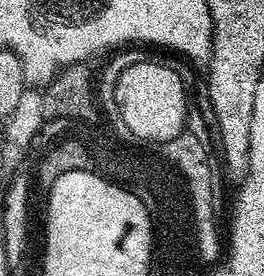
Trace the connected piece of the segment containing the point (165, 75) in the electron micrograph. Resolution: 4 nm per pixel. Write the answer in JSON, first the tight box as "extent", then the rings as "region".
{"extent":[115,60,189,146],"region":[[[139,60],[127,69],[120,71],[115,78],[115,100],[119,108],[121,124],[124,129],[131,131],[139,140],[148,140],[148,145],[156,146],[169,142],[181,135],[187,126],[189,102],[187,102],[189,88],[182,84],[181,78],[170,63],[158,64],[155,60]]]}

